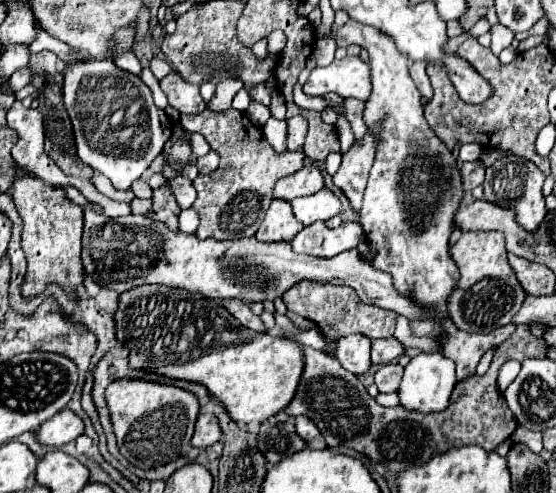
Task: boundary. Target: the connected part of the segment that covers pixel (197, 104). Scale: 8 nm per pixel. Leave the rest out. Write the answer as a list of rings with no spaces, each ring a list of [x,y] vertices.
[[[170,72],[160,80],[160,88],[168,96],[168,104],[180,114],[198,114],[206,108],[206,102],[200,96],[200,86],[186,82],[178,72]]]

